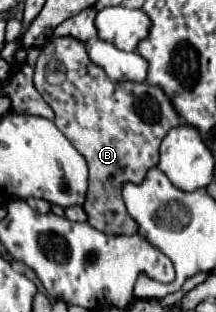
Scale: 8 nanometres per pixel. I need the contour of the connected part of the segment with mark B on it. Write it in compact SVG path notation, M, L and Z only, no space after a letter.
M57 37L49 41L37 61L35 61L35 89L41 93L41 97L49 103L49 107L55 111L55 125L59 131L71 141L71 145L87 159L89 167L89 189L83 209L89 215L89 223L103 231L113 235L135 235L137 223L129 217L123 199L121 189L127 181L141 183L145 173L157 165L159 161L159 145L165 133L181 123L177 111L173 109L171 101L163 93L161 87L153 87L147 83L111 83L111 79L105 75L103 69L93 65L89 61L89 55L85 51L85 45L73 37Z

